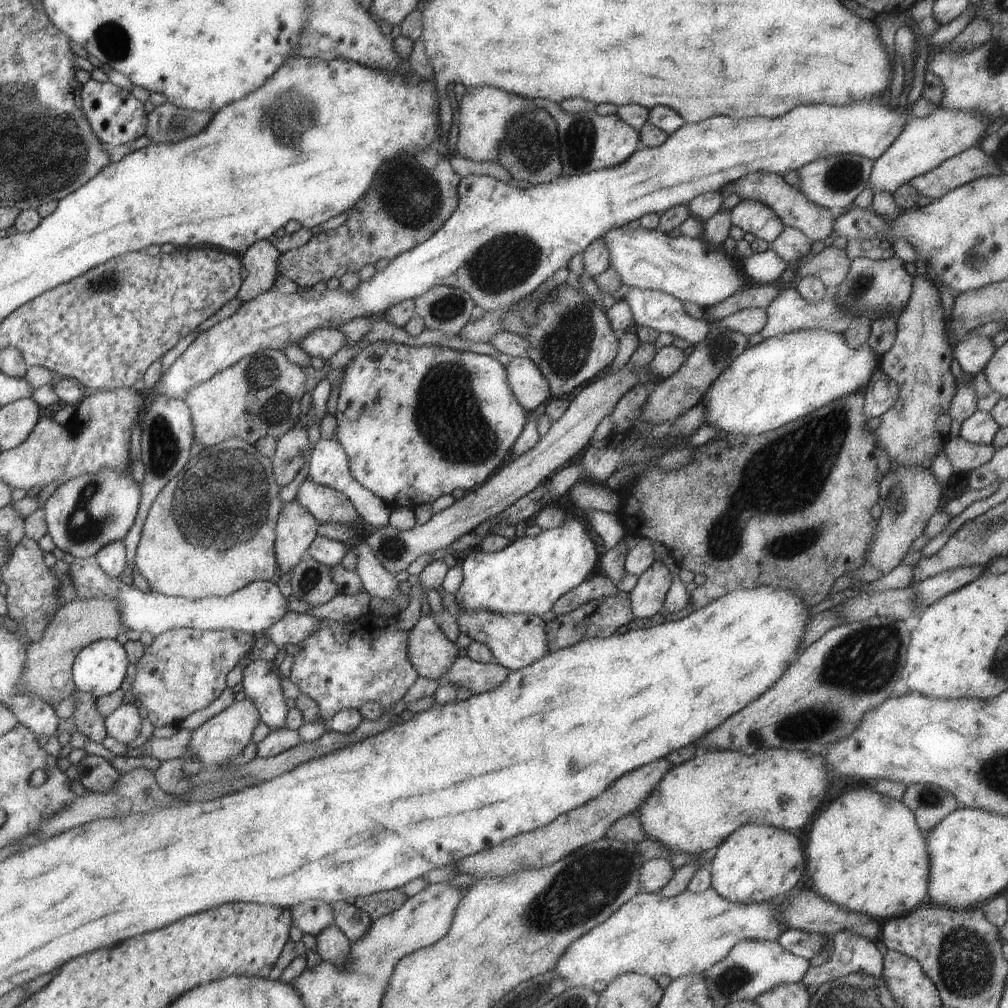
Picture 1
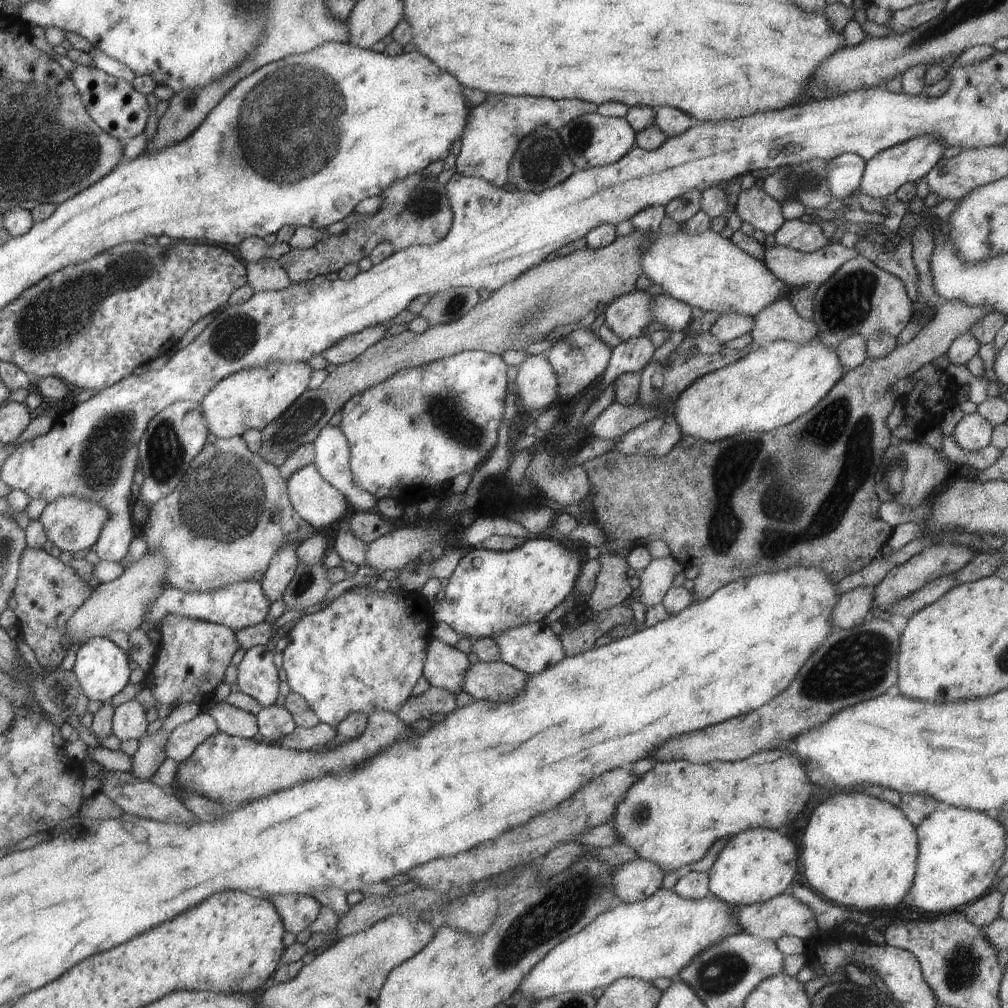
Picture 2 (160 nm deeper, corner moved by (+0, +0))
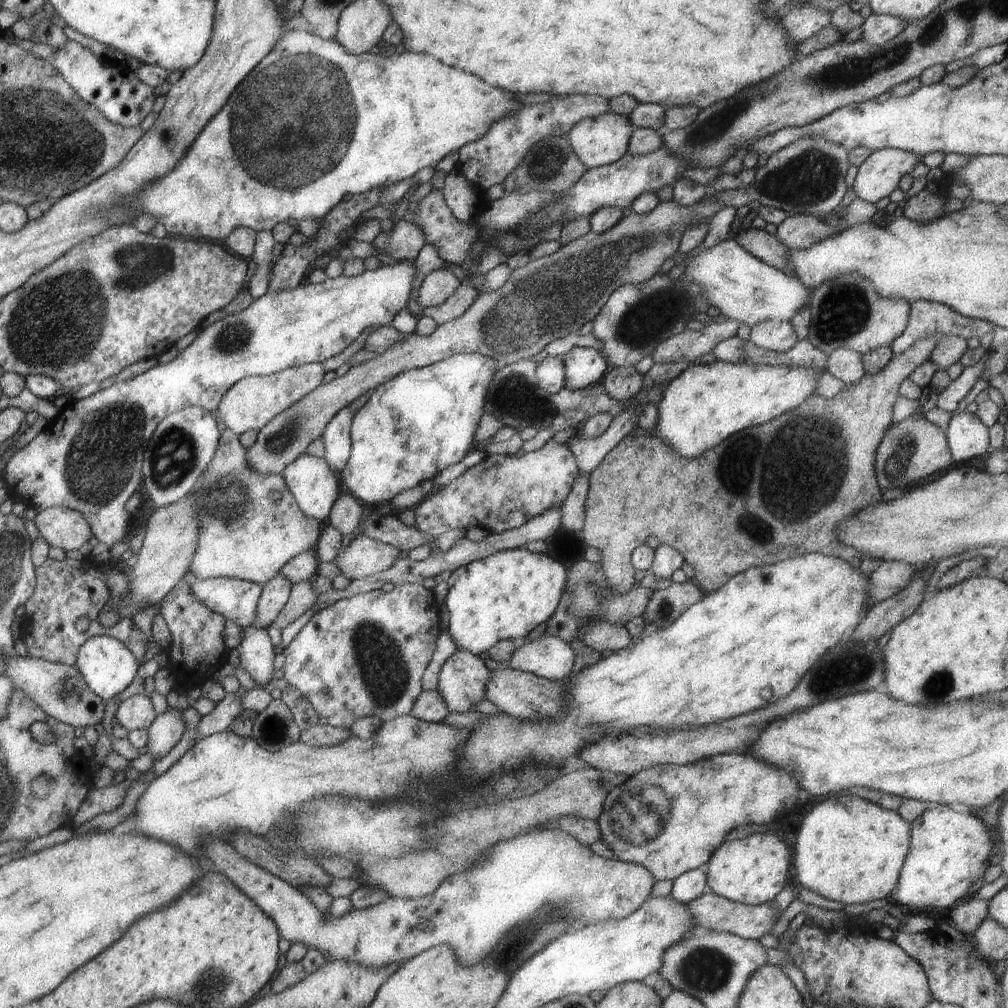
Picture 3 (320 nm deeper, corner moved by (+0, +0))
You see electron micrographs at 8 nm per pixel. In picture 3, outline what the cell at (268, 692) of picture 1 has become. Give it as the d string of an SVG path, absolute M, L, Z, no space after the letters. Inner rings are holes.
M255 625L239 627L241 638L237 645L239 666L259 684L271 680L273 672L273 645L267 631Z

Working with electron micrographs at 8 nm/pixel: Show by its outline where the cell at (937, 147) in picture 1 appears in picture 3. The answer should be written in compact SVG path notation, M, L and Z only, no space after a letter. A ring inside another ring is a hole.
M891 147L873 151L857 168L852 184L856 197L875 203L889 196L901 176L910 173L919 158L912 152Z

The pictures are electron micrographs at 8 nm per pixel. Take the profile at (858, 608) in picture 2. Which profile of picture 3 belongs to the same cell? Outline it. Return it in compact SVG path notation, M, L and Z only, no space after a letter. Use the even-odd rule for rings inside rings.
M883 561L869 576L869 604L885 600L906 587L916 575L916 565L905 561Z

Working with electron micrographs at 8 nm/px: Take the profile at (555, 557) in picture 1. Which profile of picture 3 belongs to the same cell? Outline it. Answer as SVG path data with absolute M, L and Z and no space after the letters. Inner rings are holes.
M525 547L494 552L481 560L457 567L450 573L448 591L443 606L449 613L448 628L456 648L478 655L502 641L521 641L535 626L545 622L557 608L566 583L566 570L548 554L532 553Z

